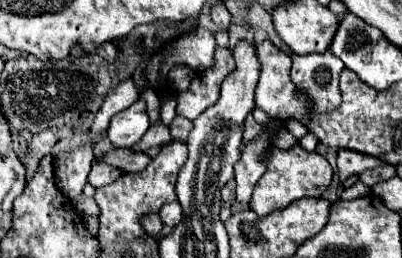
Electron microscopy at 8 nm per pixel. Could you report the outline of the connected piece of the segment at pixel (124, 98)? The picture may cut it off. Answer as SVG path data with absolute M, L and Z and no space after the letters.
M128 78L128 80L122 82L122 84L118 84L116 88L112 88L112 90L108 92L102 108L98 110L90 132L92 132L92 134L100 134L102 130L106 130L110 118L116 116L118 112L122 112L124 108L132 106L132 104L136 102L136 98L138 98L138 88L134 86L134 80L132 80L132 78Z

